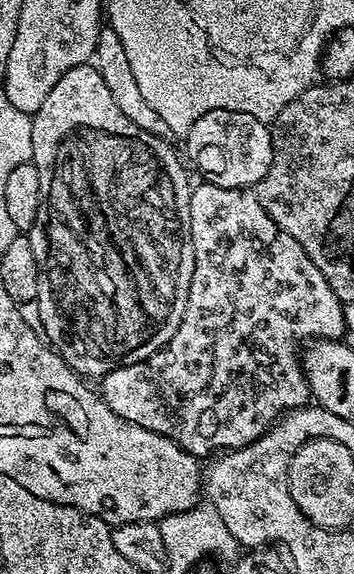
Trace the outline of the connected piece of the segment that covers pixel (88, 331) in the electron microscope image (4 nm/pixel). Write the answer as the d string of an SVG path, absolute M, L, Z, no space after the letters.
M95 64L79 65L62 75L58 83L54 83L54 91L46 95L42 107L32 117L33 151L31 164L35 165L40 180L40 210L34 219L32 228L26 236L32 244L34 259L37 260L40 282L34 308L40 312L40 325L47 344L55 349L56 354L66 362L74 372L85 379L103 379L110 371L123 365L133 365L144 361L154 351L158 351L167 343L174 331L178 331L178 323L182 323L182 311L186 311L186 299L190 291L190 279L194 275L194 247L190 227L190 195L193 186L188 185L188 173L185 162L167 144L163 137L155 137L142 127L134 127L130 119L122 115L118 103L110 96L106 83L102 83L102 75Z

